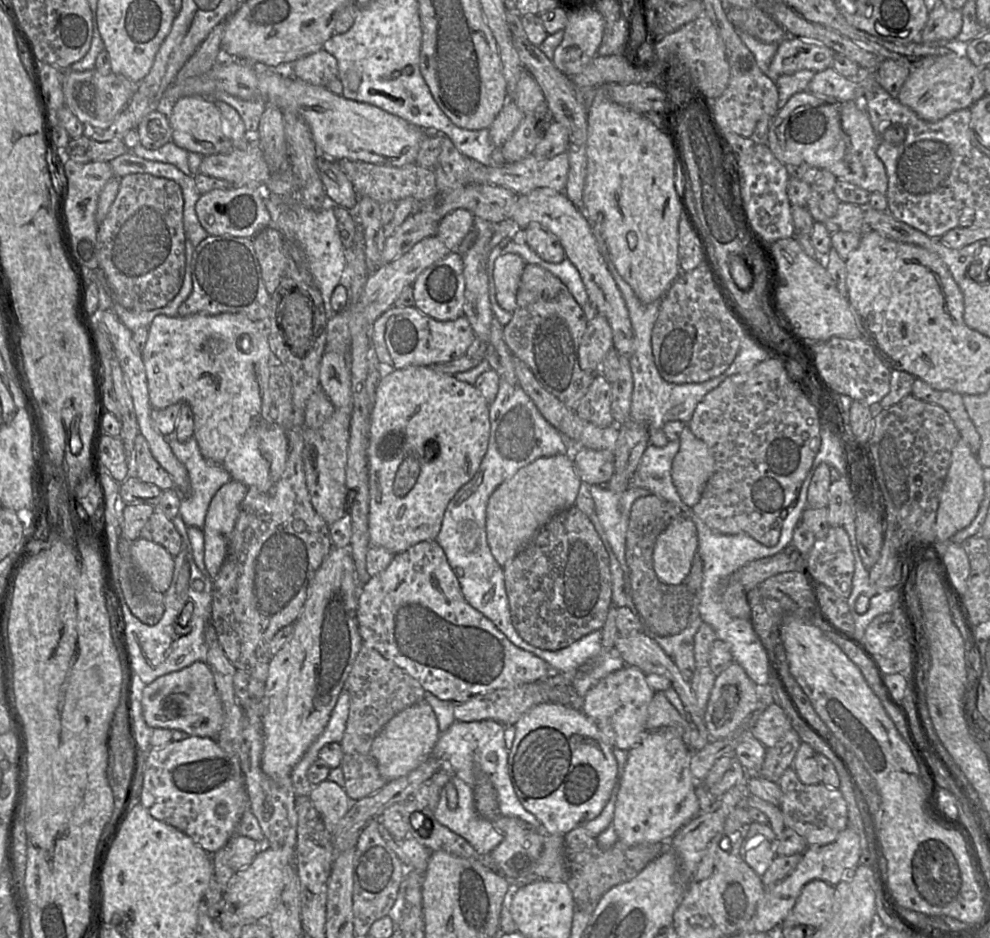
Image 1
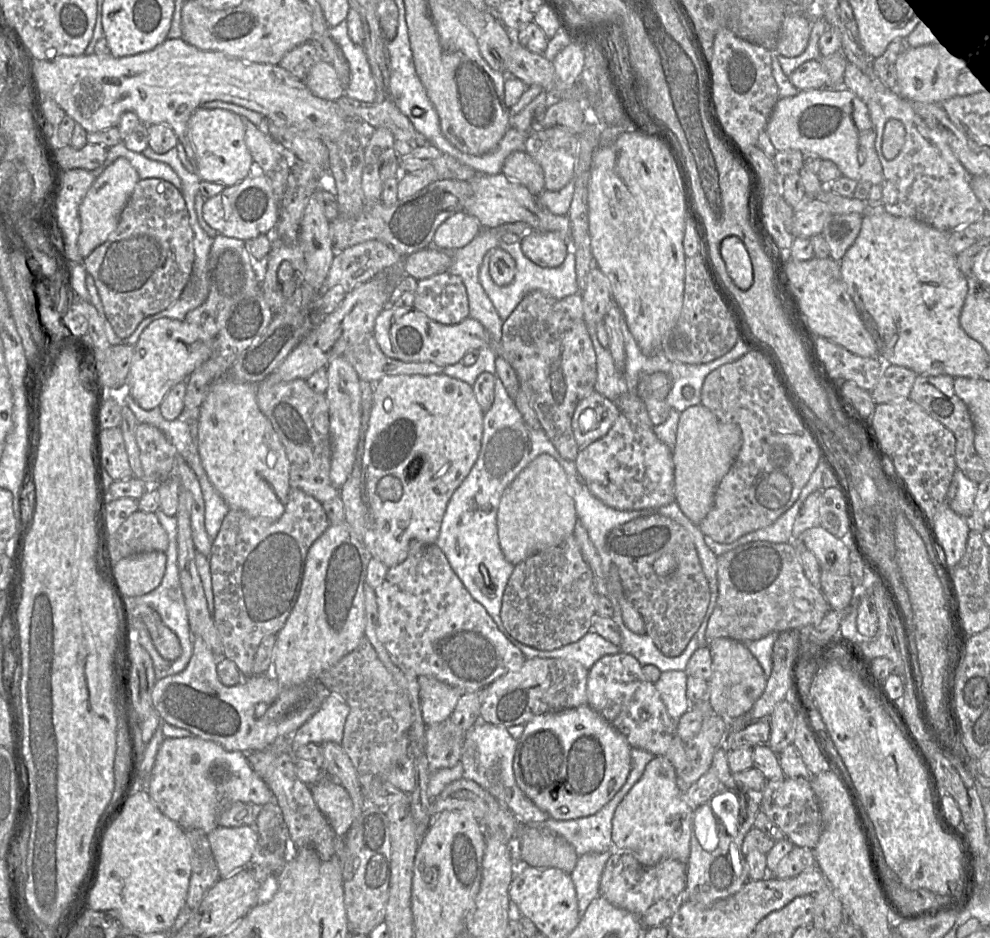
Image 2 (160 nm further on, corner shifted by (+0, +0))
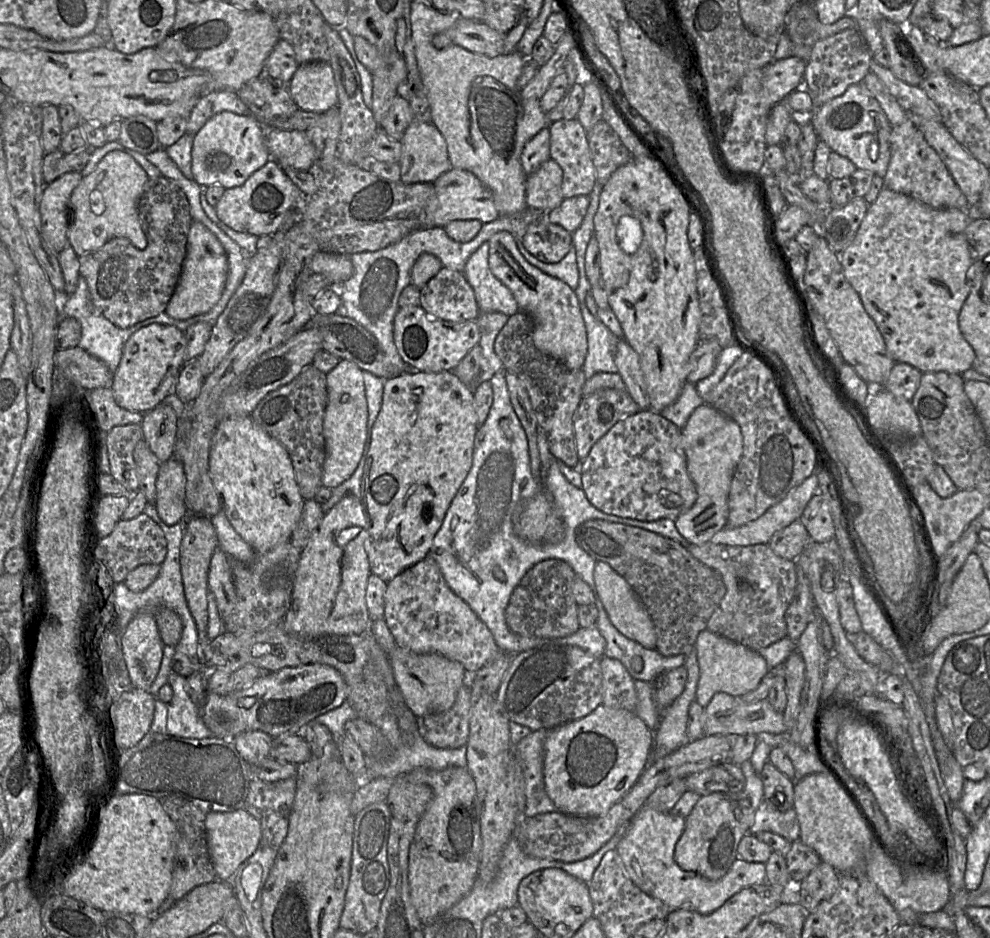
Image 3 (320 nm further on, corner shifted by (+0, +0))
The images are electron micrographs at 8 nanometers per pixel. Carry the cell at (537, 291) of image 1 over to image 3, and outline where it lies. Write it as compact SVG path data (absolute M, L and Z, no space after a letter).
M524 311L509 316L495 340L494 349L503 363L504 372L515 374L523 382L538 426L547 438L553 457L572 469L580 468L573 415L583 399L582 388L587 379L583 370L570 370L561 362L538 351L533 343L532 319Z

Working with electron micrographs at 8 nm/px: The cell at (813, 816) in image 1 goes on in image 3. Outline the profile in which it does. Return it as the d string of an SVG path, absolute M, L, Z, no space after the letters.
M763 799L756 810L749 833L767 831L778 834L791 843L800 840L800 826L794 808L780 811L773 803Z

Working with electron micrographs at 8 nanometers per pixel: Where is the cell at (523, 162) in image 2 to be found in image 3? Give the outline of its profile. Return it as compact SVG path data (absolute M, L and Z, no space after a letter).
M552 159L544 162L526 177L526 204L544 212L558 208L564 200L562 195L561 167Z

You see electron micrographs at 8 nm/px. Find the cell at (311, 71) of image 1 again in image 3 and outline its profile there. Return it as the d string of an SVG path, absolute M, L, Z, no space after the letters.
M280 39L265 62L264 74L288 86L298 67L292 46L287 41Z

